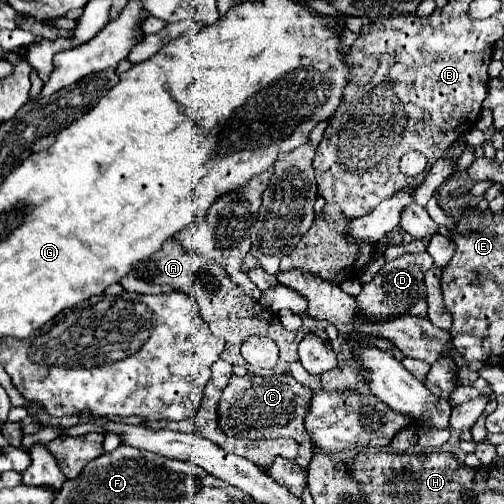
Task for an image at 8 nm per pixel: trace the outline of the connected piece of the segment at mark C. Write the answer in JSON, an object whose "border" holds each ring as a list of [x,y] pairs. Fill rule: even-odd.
{"border":[[[273,374],[273,376],[233,376],[223,390],[219,402],[219,426],[229,436],[243,438],[281,438],[289,436],[299,444],[297,464],[307,468],[309,458],[313,454],[311,438],[303,426],[303,418],[309,410],[313,392],[299,384],[291,374]]]}

